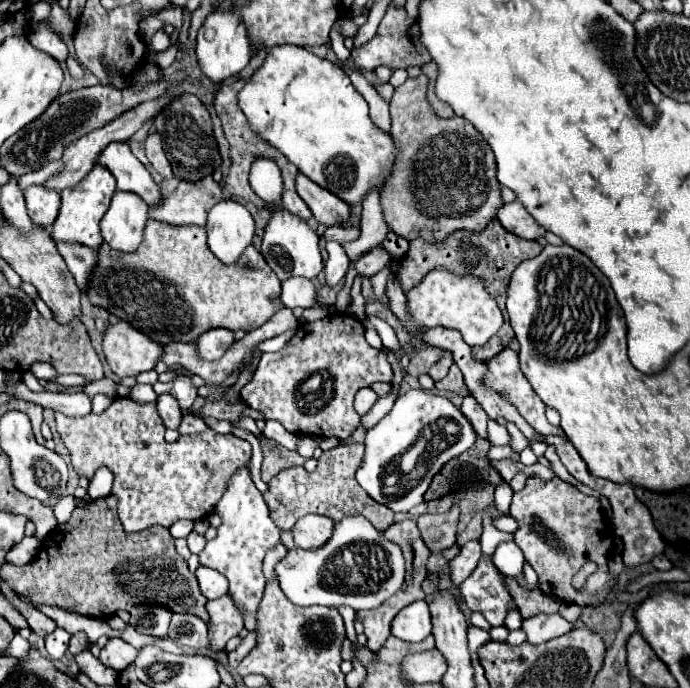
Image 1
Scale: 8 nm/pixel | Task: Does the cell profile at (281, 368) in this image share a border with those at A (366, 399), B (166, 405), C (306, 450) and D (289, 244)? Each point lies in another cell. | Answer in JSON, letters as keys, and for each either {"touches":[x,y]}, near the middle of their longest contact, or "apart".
{"A":{"touches":[354,398]},"B":"apart","C":{"touches":[309,435]},"D":"apart"}

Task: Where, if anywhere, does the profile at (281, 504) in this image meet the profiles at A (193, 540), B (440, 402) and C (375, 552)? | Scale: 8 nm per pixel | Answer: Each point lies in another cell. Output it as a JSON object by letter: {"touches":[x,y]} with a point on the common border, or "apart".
{"A":"apart","B":{"touches":[364,488]},"C":{"touches":[364,517]}}

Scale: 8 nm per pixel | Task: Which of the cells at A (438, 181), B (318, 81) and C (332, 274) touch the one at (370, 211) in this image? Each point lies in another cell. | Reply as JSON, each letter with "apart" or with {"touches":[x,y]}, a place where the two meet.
{"A":{"touches":[381,210]},"B":{"touches":[369,191]},"C":{"touches":[346,253]}}

